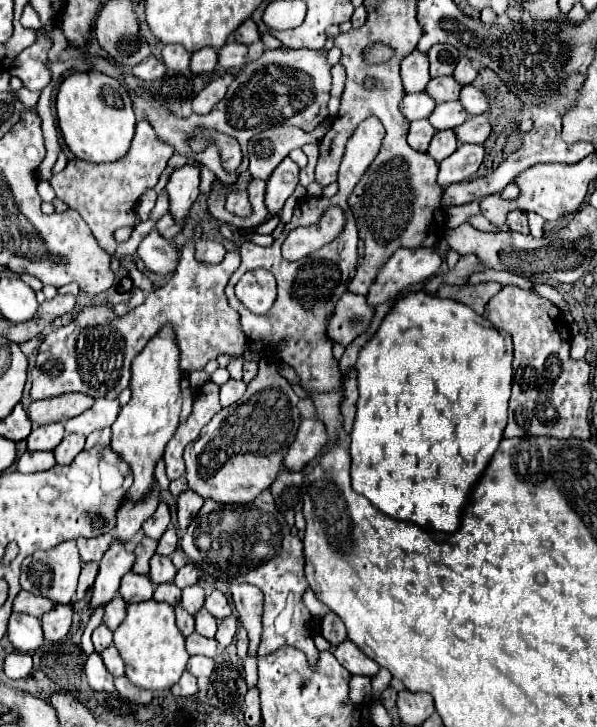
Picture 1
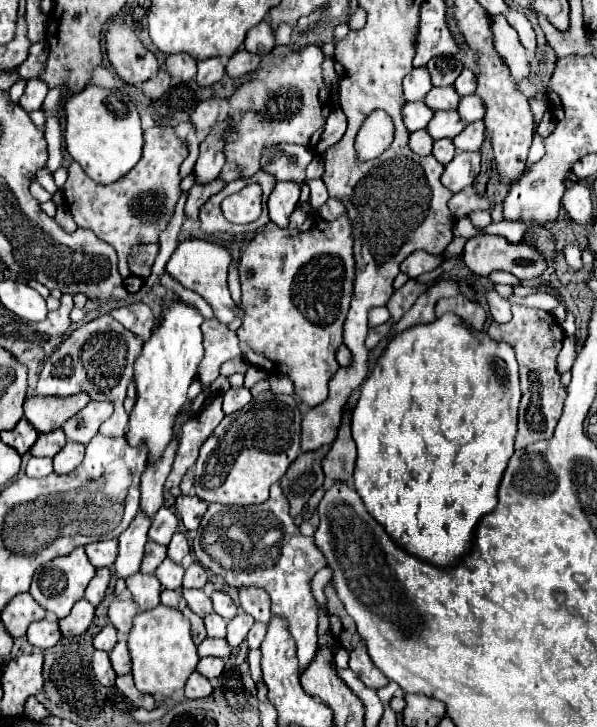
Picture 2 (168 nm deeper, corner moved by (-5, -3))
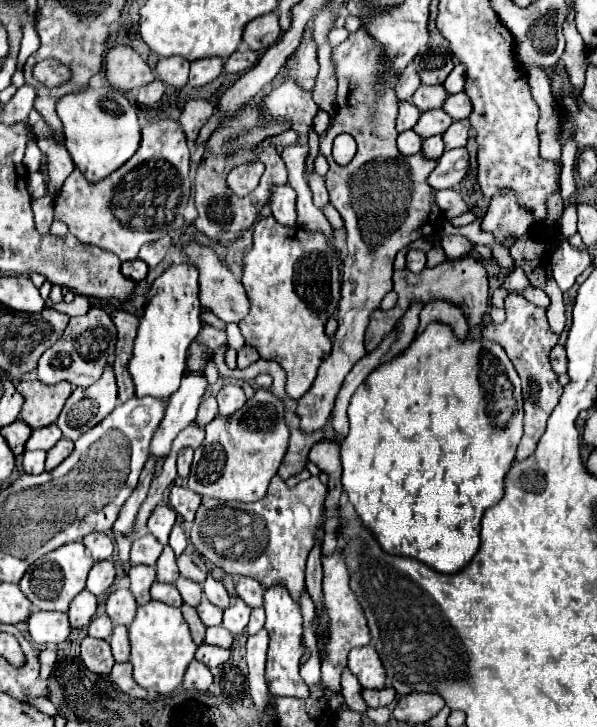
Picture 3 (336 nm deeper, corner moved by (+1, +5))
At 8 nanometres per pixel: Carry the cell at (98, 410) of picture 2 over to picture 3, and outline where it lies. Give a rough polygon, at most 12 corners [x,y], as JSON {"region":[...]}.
{"region":[[110,368],[90,388],[74,388],[56,424],[70,440],[116,406]]}

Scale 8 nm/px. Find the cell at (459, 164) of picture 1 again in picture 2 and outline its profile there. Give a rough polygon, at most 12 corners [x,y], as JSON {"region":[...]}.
{"region":[[458,152],[442,184],[456,192],[480,172],[480,152]]}

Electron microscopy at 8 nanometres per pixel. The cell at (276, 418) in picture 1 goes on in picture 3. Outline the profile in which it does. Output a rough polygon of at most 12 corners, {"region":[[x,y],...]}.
{"region":[[266,388],[218,416],[188,488],[256,502],[288,448],[284,402]]}

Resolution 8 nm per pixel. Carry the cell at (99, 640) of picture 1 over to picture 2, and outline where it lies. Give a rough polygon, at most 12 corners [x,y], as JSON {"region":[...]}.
{"region":[[112,624],[94,638],[94,648],[110,652],[118,642]]}

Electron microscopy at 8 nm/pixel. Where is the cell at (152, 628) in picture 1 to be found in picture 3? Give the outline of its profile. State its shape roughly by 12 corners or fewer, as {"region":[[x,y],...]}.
{"region":[[138,606],[130,662],[142,688],[170,694],[196,644],[178,608]]}

